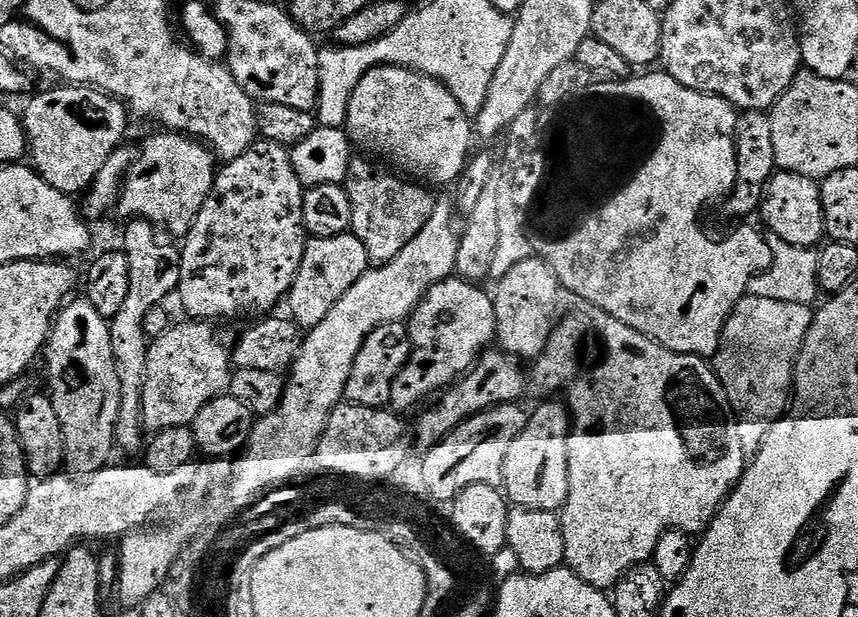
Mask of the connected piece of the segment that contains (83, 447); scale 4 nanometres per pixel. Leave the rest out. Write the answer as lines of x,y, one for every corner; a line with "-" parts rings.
87,298
75,300
65,303
55,317
42,360
48,363
47,391
62,426
67,471
87,478
105,467
114,453
120,383
112,361
109,321

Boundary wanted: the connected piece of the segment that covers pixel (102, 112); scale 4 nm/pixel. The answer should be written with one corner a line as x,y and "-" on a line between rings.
60,86
64,88
52,88
49,92
40,92
22,111
22,123
25,132
28,133
30,145
30,160
34,170
54,190
64,192
75,197
83,193
94,182
100,165
114,154
116,149
125,143
124,135
128,132
128,120
130,113
115,96
101,92
98,88
87,86

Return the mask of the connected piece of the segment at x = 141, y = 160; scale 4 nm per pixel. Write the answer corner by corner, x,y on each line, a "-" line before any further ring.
164,130
161,133
161,136
150,137
141,146
140,152
138,148
135,153
132,168
125,177
124,186
120,191
120,200
116,203
115,215
121,216
124,222
148,220
171,232
173,236
183,238
191,230
197,214
212,192
218,171
218,160
209,145
187,134
175,130

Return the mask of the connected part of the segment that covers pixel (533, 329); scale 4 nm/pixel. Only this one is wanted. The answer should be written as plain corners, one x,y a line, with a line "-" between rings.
539,258
518,262
510,271
499,277
500,284
494,291
496,305
496,336
499,347
509,356
524,362
535,361
544,353
548,337
561,318
576,314
582,308
582,301
573,292
562,286
551,266

